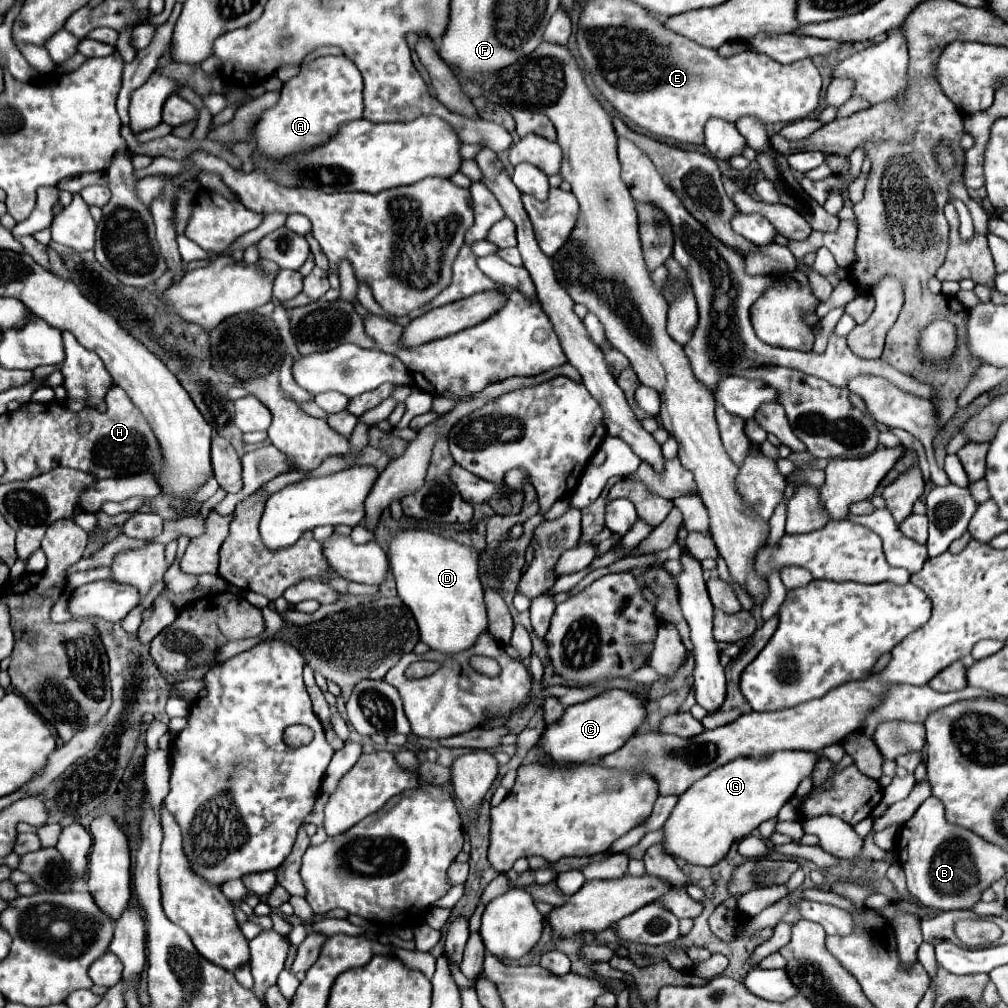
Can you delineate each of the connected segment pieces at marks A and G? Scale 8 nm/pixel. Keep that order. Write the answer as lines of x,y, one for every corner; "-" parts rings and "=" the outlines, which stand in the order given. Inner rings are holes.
319,57
301,65
299,75
283,85
275,107
261,113
251,133
255,153
273,161
283,161
291,155
311,151
339,131
347,121
363,117
363,77
355,63
347,57
=
775,751
765,757
737,757
699,779
691,789
679,795
679,801
667,819
665,851
693,865
719,863
735,839
747,837
763,821
775,819
779,809
795,795
799,783
811,777
819,755
811,751

